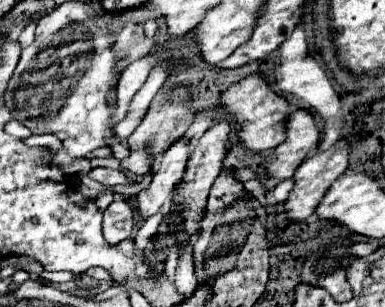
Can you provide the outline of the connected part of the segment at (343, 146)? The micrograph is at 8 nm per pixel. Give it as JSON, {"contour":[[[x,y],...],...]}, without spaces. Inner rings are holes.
{"contour":[[[340,139],[328,151],[318,151],[314,157],[306,159],[296,169],[296,173],[294,173],[294,189],[290,191],[288,199],[284,201],[288,221],[306,221],[314,213],[314,209],[318,207],[318,201],[326,195],[326,189],[348,169],[348,153],[350,153],[350,145],[344,139]]]}

